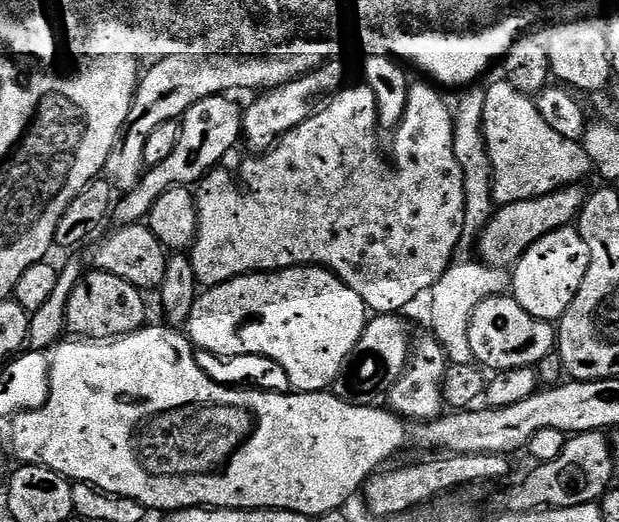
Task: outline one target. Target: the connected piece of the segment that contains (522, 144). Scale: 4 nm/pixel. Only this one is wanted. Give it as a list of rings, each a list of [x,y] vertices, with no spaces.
[[[508,79],[488,85],[485,95],[483,133],[486,136],[486,148],[489,151],[490,165],[493,167],[493,197],[499,206],[522,202],[524,199],[542,197],[554,193],[568,185],[579,184],[589,175],[592,166],[585,146],[580,141],[570,140],[558,133],[542,117],[537,102],[516,88]]]

